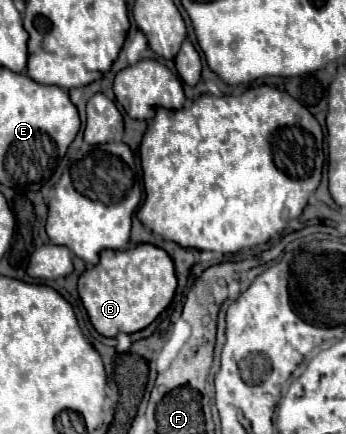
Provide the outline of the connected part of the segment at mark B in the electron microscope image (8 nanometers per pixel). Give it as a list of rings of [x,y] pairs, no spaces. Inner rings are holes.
[[[138,244],[130,250],[104,250],[100,262],[84,270],[78,280],[78,294],[98,334],[114,338],[118,332],[138,332],[152,324],[172,302],[176,290],[174,262],[166,250],[154,244]]]

